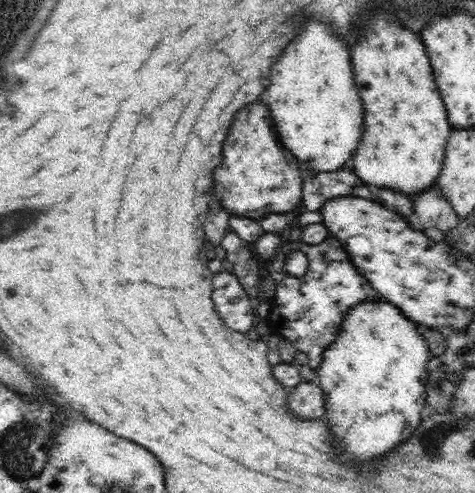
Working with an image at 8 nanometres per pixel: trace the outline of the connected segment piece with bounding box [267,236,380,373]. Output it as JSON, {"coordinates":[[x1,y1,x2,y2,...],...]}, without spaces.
{"coordinates":[[334,236,326,237,322,244,296,242,296,249,308,257,308,270,303,277,285,274,283,264,287,254,275,254,268,270,276,283,276,294,271,300,267,318,272,334,288,338,294,348,304,352,309,358,307,371,315,373,320,369,324,350,334,342,338,328,350,308,364,300,380,299,370,282,360,276,348,258,348,252]]}

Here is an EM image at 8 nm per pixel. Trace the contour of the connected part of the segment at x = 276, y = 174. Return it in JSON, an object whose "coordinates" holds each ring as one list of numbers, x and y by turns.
{"coordinates":[[256,102,238,110,224,144,224,162,214,172,216,198,231,216,261,221,272,213,284,214,300,202,302,178,298,160,294,160,286,148,276,146,278,142,280,140,274,128,274,120,264,102]]}

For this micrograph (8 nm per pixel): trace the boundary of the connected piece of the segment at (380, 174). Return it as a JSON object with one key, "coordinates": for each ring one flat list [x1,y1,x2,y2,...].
{"coordinates":[[372,12,370,22,364,24,362,32,364,34,358,38,356,46,352,48,352,66,354,66,356,86,364,102,366,122,364,122,364,136,352,158,354,170,368,184,376,184,380,188,390,188,414,196,424,188,435,184,436,178,440,176,446,142,452,129,448,122,448,114,438,94,424,44,420,38,416,38,414,32,410,34,408,30,404,30,400,22,394,20,394,14,388,12]]}

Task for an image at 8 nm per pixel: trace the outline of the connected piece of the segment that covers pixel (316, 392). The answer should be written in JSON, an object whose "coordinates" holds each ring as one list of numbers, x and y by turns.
{"coordinates":[[308,378,300,382,296,390,289,393,288,406,294,416,302,420,312,420,312,418,322,418,326,414,324,392,317,385]]}

